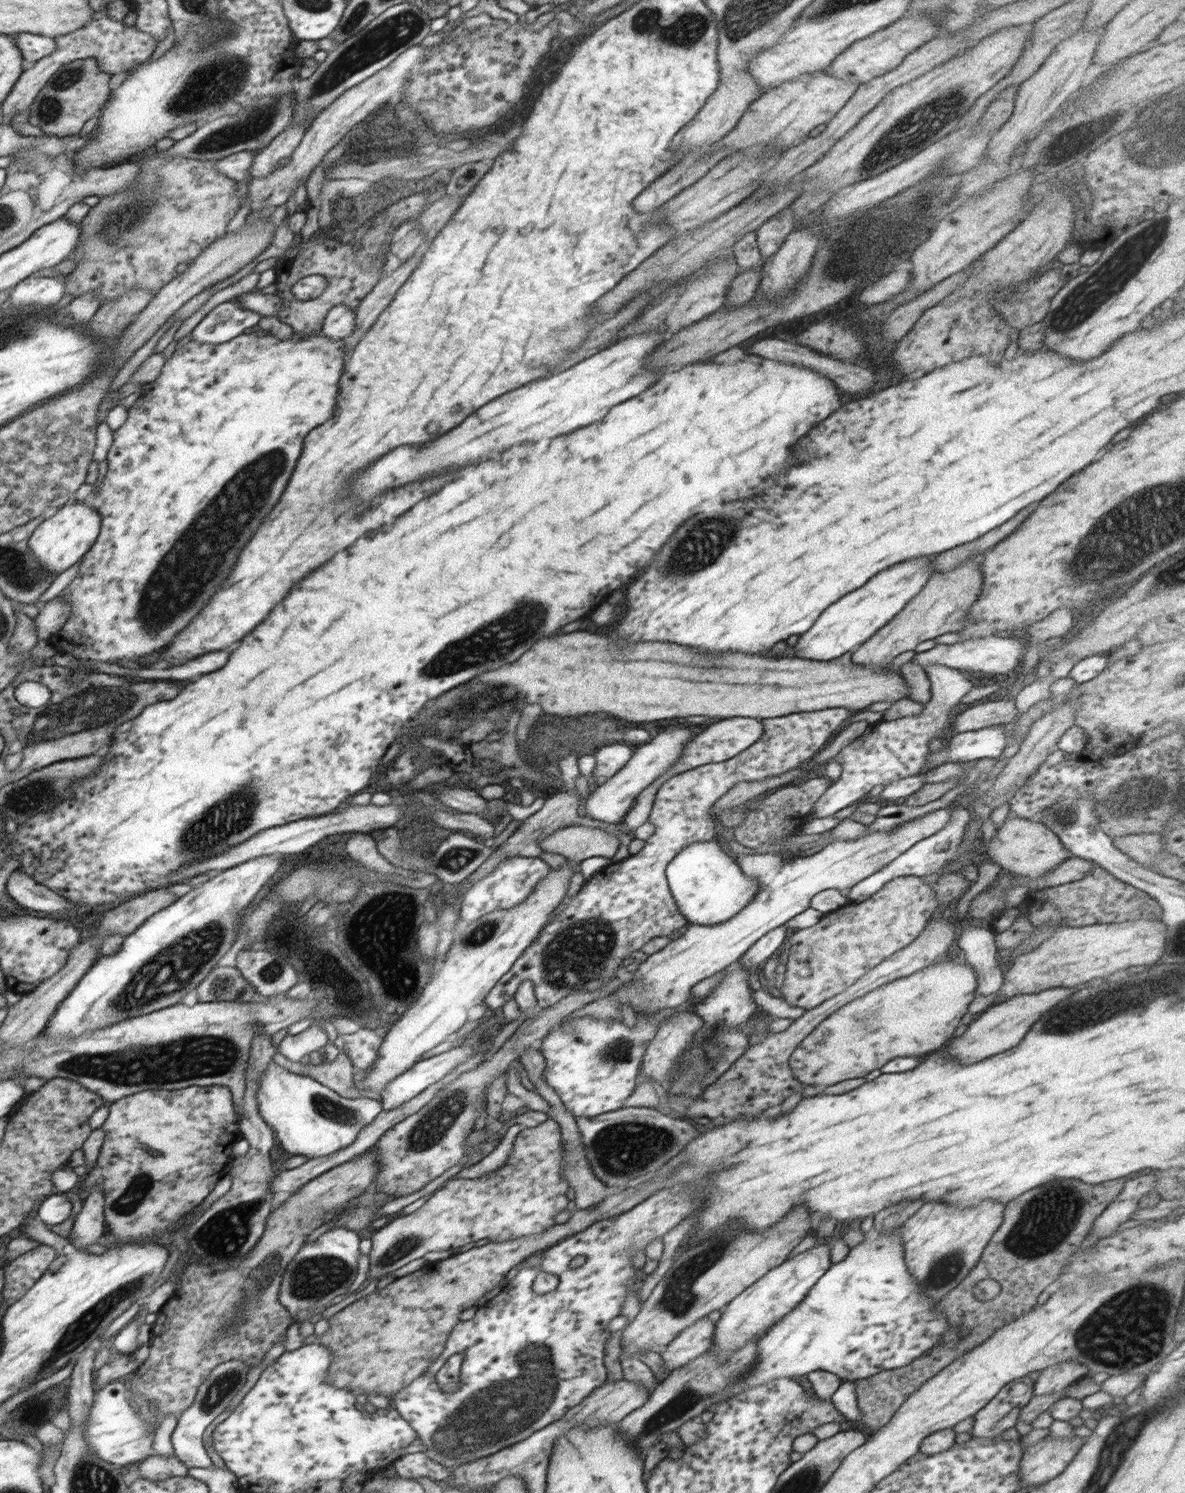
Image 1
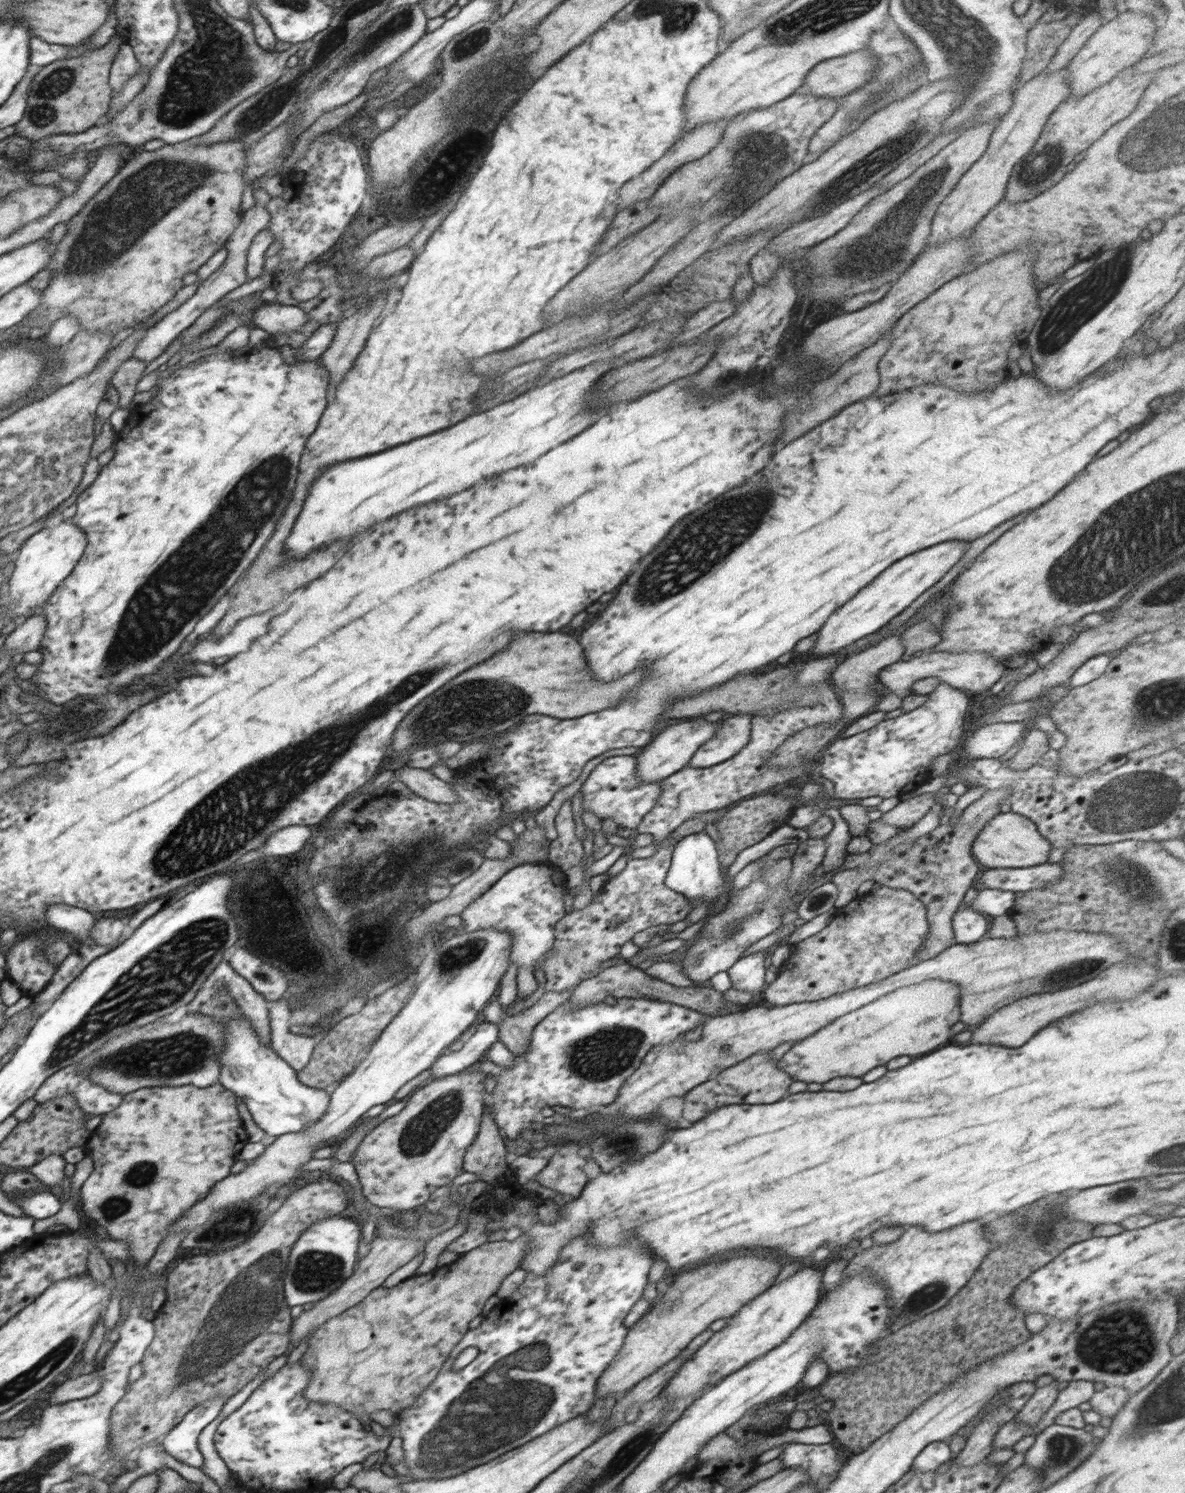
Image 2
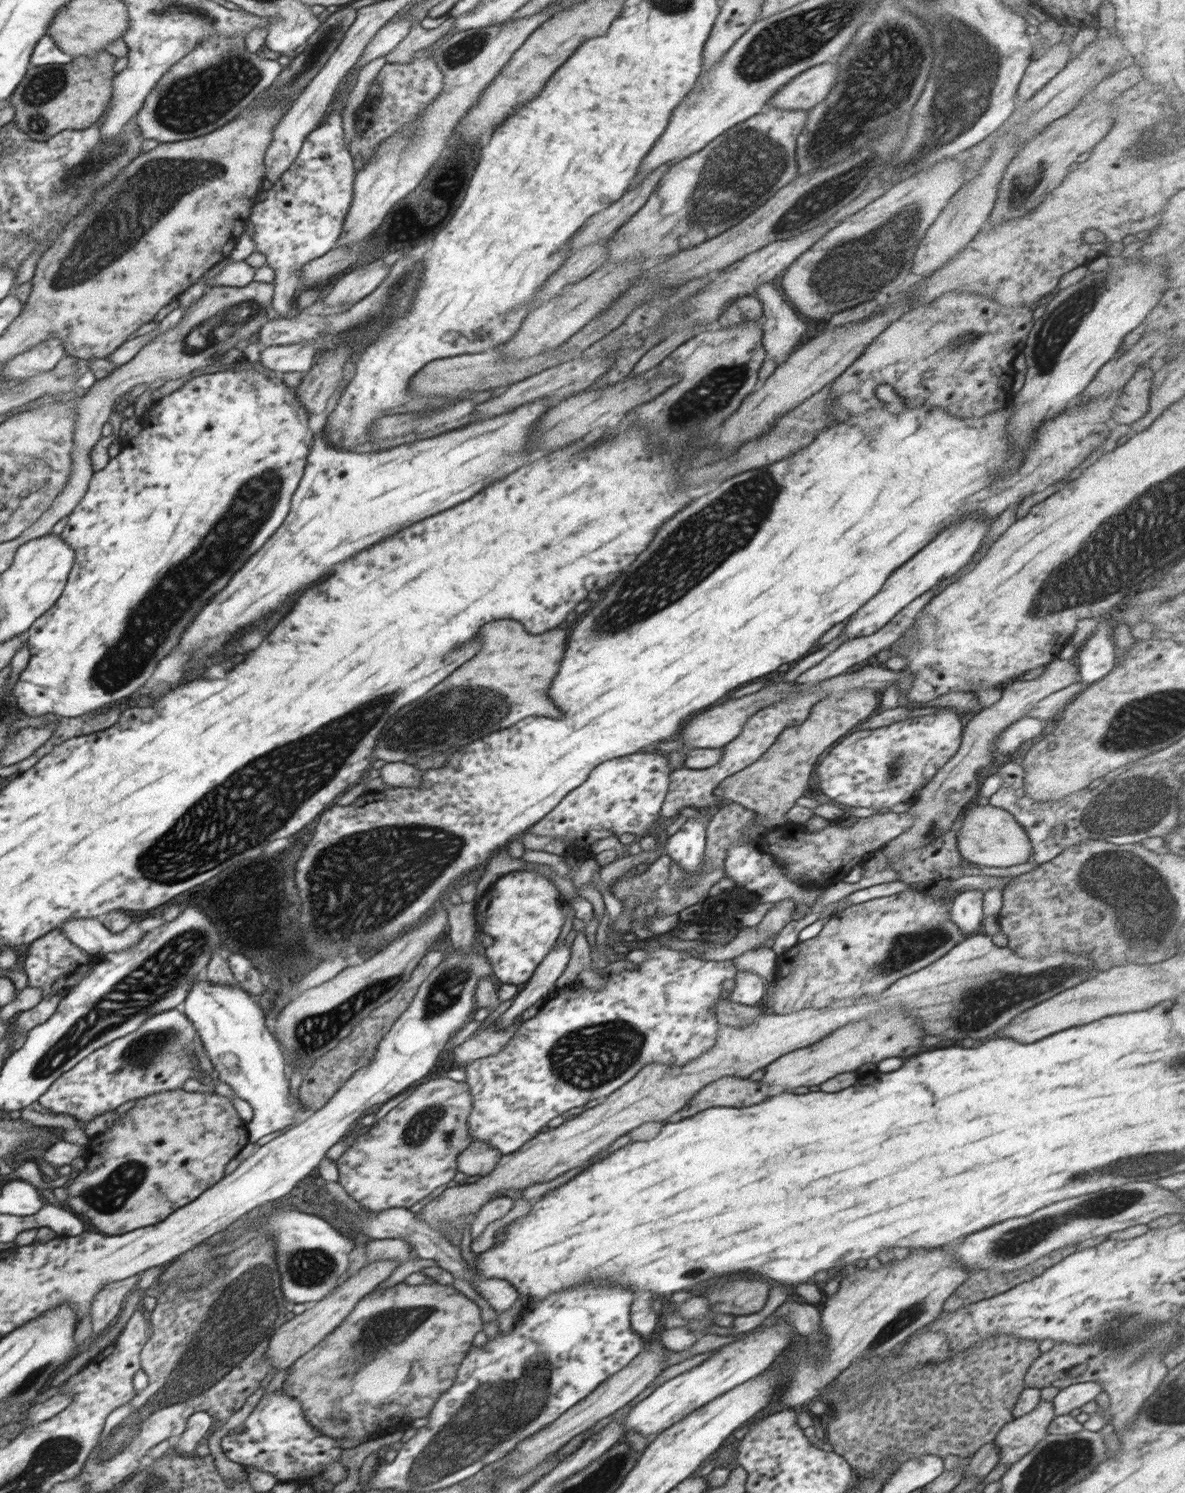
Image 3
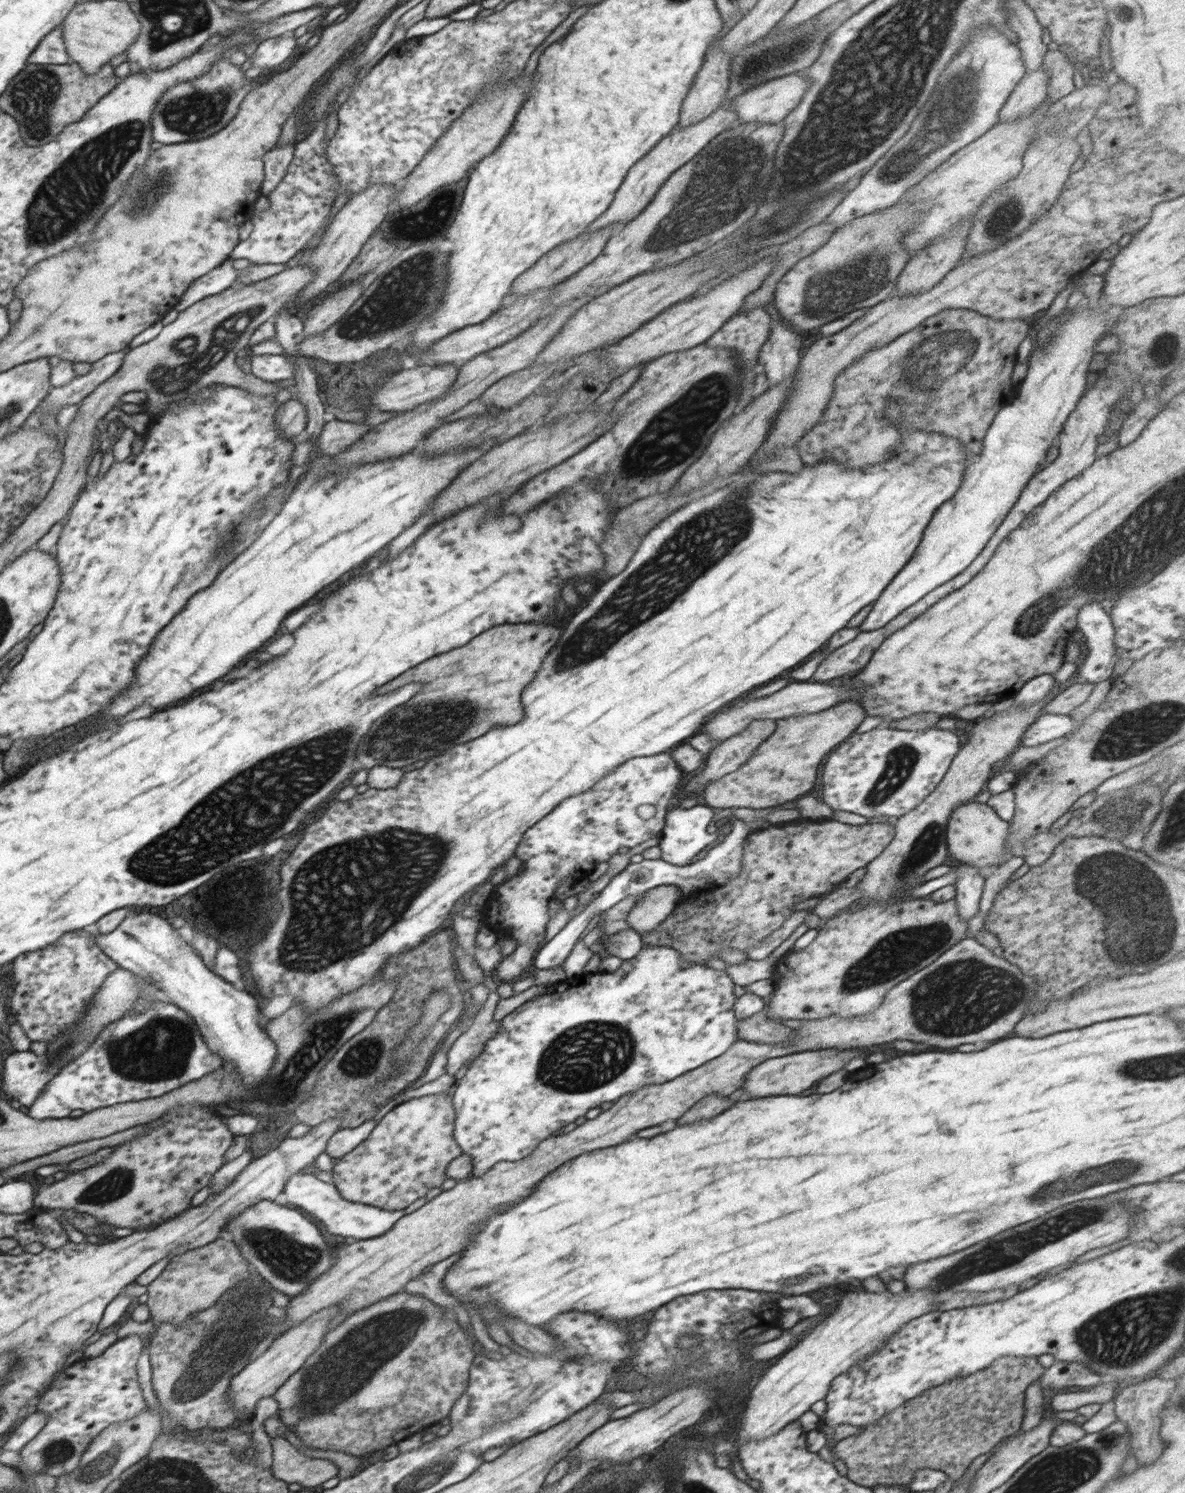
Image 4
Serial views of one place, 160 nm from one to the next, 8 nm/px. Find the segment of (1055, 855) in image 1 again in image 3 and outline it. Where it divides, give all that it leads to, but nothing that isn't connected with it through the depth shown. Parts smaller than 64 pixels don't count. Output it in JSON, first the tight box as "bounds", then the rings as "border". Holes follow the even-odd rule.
{"bounds":[957,803,1032,868],"border":[[[972,803],[960,815],[961,825],[957,830],[957,847],[961,857],[970,865],[1008,868],[1028,862],[1032,854],[1032,845],[1026,831],[1016,819],[1004,809]]]}

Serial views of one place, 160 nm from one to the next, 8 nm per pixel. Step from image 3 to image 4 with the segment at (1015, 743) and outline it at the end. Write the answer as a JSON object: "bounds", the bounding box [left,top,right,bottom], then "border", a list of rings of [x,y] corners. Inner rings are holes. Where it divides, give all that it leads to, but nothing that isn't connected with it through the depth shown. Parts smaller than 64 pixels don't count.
{"bounds":[1023,713,1077,746],"border":[[[1042,713],[1023,734],[1024,746],[1038,746],[1066,737],[1077,726],[1070,715]]]}

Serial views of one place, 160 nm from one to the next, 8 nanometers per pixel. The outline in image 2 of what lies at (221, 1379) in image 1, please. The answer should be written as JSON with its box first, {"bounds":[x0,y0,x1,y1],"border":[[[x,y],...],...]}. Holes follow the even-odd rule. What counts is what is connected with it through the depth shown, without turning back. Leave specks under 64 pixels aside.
{"bounds":[162,1396,226,1467],"border":[[[213,1396],[212,1400],[207,1400],[189,1410],[183,1419],[164,1436],[162,1442],[166,1453],[185,1465],[202,1467],[204,1456],[198,1449],[199,1434],[220,1414],[226,1400],[224,1396]]]}

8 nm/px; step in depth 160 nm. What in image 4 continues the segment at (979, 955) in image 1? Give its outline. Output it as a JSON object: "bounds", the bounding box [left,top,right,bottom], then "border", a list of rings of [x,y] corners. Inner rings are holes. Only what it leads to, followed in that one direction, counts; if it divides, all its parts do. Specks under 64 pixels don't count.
{"bounds":[953,863,984,921],"border":[[[953,863],[956,867],[957,879],[954,882],[959,915],[966,921],[979,912],[980,896],[984,888],[984,877],[978,873],[979,867],[968,863]]]}

